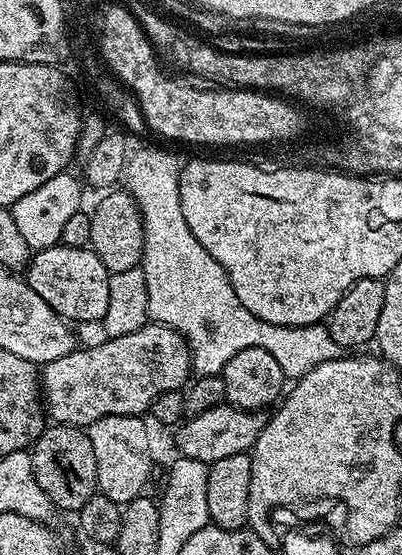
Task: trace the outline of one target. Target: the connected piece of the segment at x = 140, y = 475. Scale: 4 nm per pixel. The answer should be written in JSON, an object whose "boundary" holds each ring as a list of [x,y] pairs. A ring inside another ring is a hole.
{"boundary":[[[104,415],[104,419],[96,419],[96,423],[88,426],[92,448],[96,455],[97,492],[103,493],[121,507],[125,507],[130,501],[143,496],[145,489],[142,488],[150,481],[150,433],[146,430],[144,422],[142,417]]]}

